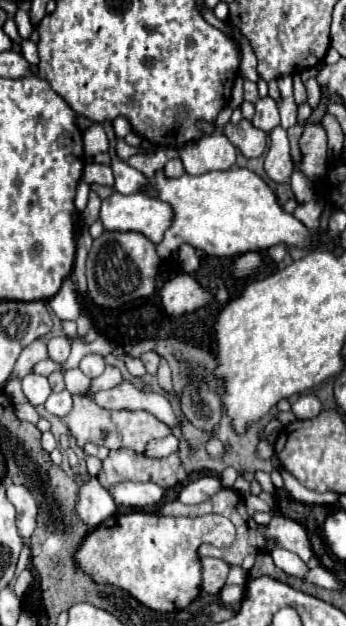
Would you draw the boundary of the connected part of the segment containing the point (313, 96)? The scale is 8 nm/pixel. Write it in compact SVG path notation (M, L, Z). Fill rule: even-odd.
M310 78L304 83L306 87L306 91L308 91L308 103L314 107L318 101L320 101L321 97L321 87L317 82L316 78ZM310 83L314 83L314 87L310 85Z

